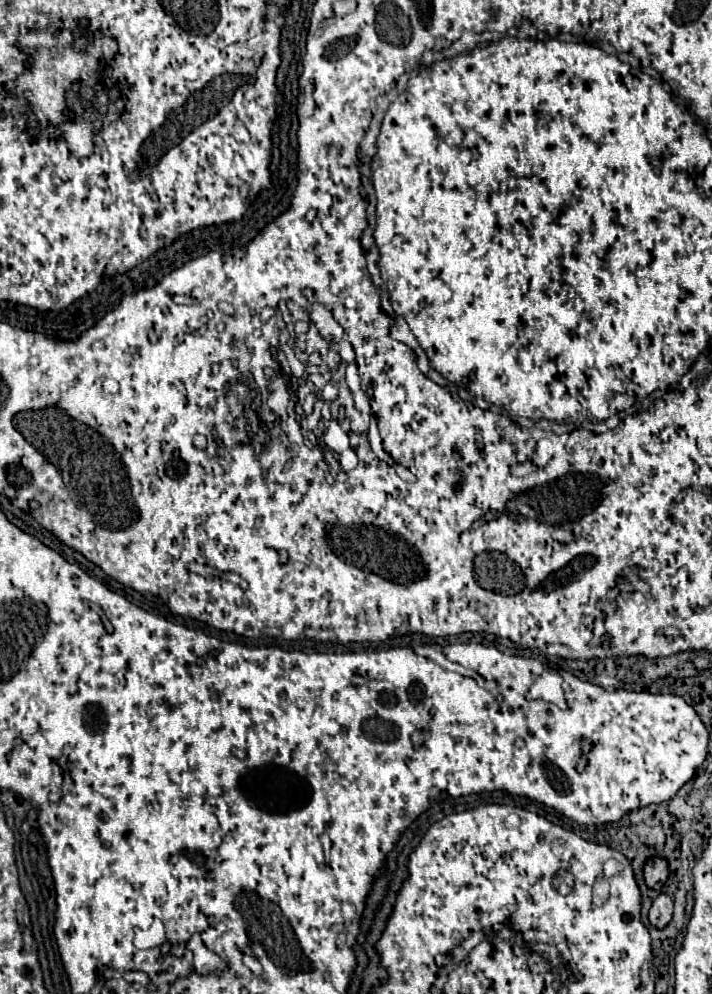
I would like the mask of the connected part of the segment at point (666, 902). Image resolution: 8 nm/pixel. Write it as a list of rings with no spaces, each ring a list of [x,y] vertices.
[[[661,892],[655,900],[653,900],[653,906],[651,906],[651,912],[649,912],[649,920],[653,926],[657,928],[665,928],[673,918],[673,898],[665,892]]]

